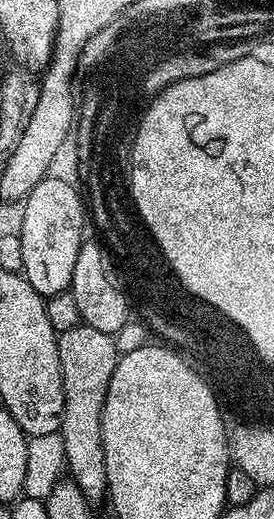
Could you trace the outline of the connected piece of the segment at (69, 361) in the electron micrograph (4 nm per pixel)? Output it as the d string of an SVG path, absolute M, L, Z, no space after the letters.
M83 322L59 333L56 338L64 391L64 417L59 433L65 447L66 472L89 502L103 501L108 494L106 450L102 446L102 410L110 390L110 378L114 378L116 369L116 342L110 334L102 334L102 330L94 330L94 326Z

